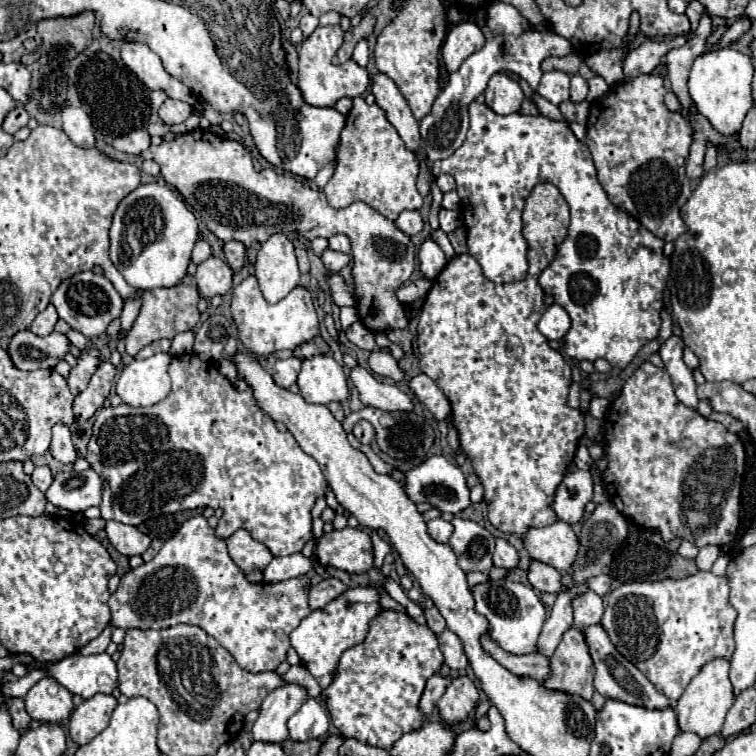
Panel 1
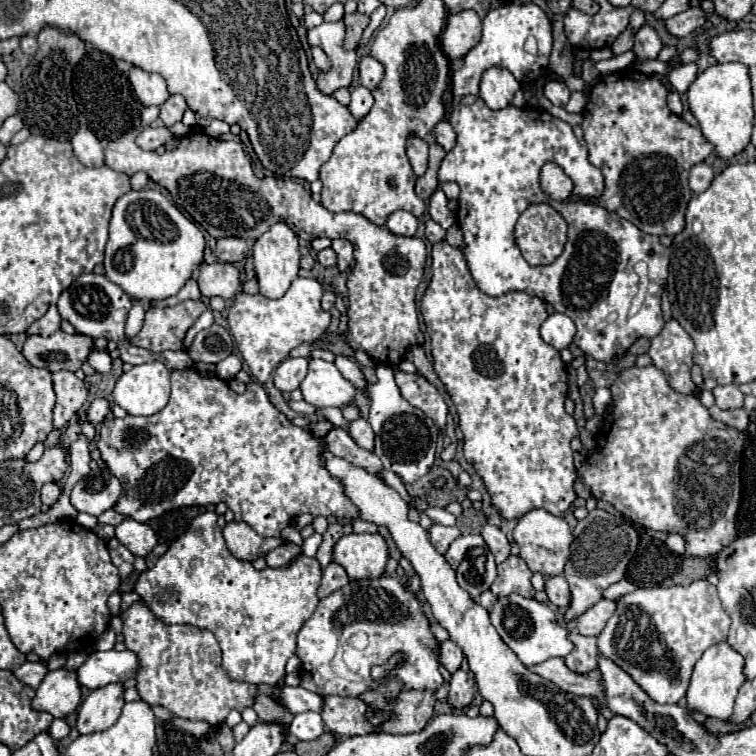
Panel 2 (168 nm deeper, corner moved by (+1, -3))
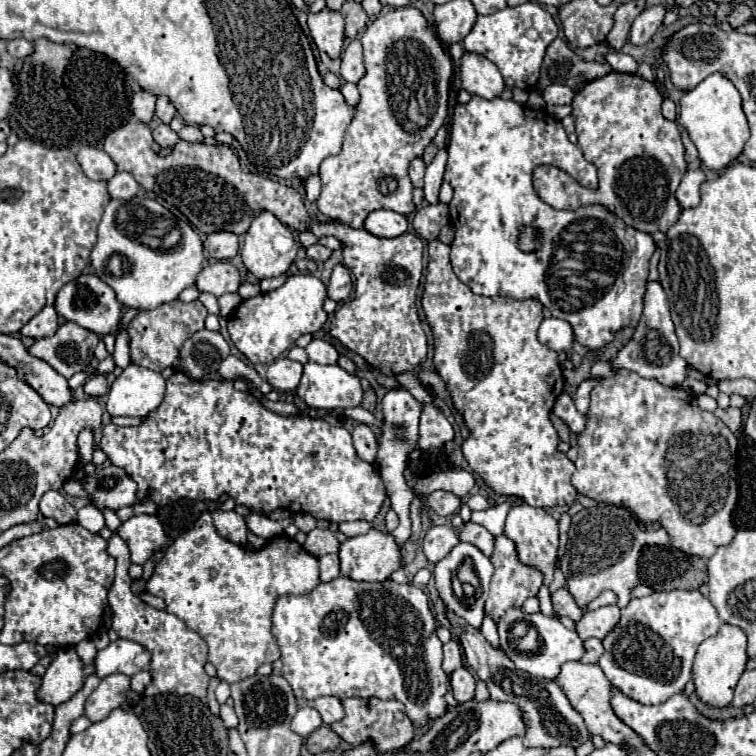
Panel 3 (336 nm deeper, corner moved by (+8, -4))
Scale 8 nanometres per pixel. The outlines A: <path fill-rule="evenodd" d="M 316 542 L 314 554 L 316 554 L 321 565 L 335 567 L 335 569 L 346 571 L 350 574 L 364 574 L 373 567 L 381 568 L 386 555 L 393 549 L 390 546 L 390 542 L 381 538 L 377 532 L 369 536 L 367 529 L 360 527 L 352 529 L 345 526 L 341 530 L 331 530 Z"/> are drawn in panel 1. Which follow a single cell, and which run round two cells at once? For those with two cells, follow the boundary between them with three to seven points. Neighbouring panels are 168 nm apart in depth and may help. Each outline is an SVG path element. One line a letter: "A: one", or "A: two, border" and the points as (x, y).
A: two, border (371, 536), (373, 551), (374, 566)

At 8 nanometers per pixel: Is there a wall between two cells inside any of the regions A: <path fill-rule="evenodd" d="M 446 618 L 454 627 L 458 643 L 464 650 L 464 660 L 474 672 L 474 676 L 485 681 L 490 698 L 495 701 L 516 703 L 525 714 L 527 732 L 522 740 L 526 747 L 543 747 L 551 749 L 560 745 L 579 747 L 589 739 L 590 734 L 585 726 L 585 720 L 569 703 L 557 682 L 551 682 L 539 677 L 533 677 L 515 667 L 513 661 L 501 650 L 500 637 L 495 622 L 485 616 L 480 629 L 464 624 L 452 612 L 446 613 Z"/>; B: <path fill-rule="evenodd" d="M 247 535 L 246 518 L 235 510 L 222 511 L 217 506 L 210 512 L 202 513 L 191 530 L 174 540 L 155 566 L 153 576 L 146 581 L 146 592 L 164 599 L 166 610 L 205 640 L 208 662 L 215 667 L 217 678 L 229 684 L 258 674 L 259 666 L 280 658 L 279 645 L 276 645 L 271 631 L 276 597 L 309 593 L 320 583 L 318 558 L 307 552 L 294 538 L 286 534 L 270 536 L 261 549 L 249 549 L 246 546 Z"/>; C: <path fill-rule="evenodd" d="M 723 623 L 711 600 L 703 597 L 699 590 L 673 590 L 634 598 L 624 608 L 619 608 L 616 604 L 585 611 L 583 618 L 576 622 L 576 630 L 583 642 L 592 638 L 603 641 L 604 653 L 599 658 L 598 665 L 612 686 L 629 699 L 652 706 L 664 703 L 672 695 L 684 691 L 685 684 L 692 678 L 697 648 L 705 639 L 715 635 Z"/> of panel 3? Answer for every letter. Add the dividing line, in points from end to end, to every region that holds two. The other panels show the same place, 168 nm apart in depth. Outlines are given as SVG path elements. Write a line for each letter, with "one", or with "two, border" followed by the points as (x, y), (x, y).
A: two, border (480, 629), (486, 641), (493, 648), (500, 650)
B: two, border (210, 512), (212, 524), (221, 536), (245, 546)
C: two, border (621, 608), (618, 622), (602, 640)

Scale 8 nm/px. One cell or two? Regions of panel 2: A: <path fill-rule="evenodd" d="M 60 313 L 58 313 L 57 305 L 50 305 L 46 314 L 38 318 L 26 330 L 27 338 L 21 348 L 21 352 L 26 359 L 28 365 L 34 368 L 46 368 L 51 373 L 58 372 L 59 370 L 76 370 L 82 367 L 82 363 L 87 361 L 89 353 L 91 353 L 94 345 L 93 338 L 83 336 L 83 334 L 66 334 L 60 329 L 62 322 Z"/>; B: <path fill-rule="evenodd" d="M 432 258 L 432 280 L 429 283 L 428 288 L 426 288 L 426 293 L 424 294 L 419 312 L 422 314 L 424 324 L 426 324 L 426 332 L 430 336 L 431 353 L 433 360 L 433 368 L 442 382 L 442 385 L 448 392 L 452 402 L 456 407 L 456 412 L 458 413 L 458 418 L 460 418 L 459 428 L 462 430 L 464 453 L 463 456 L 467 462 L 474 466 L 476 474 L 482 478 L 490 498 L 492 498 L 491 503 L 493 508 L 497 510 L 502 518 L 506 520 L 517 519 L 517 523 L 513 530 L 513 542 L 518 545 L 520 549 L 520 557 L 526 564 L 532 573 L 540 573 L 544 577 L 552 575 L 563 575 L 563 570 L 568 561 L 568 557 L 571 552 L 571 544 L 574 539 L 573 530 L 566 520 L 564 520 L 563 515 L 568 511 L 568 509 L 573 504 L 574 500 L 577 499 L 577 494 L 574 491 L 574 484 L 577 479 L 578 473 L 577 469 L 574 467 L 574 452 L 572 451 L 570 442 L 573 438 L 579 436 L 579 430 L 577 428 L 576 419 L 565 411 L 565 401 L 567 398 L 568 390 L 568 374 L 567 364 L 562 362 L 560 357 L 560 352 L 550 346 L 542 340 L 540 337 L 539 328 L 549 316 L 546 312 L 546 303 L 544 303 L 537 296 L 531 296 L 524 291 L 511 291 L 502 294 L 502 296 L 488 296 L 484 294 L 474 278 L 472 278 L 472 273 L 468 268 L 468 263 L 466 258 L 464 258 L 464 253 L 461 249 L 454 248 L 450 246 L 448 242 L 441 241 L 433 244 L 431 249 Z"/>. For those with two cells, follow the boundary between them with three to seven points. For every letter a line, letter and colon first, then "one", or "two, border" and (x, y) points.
A: two, border (60, 330), (58, 329), (46, 336), (37, 334), (27, 336)
B: two, border (562, 516), (554, 515), (539, 507), (530, 509), (517, 519)

